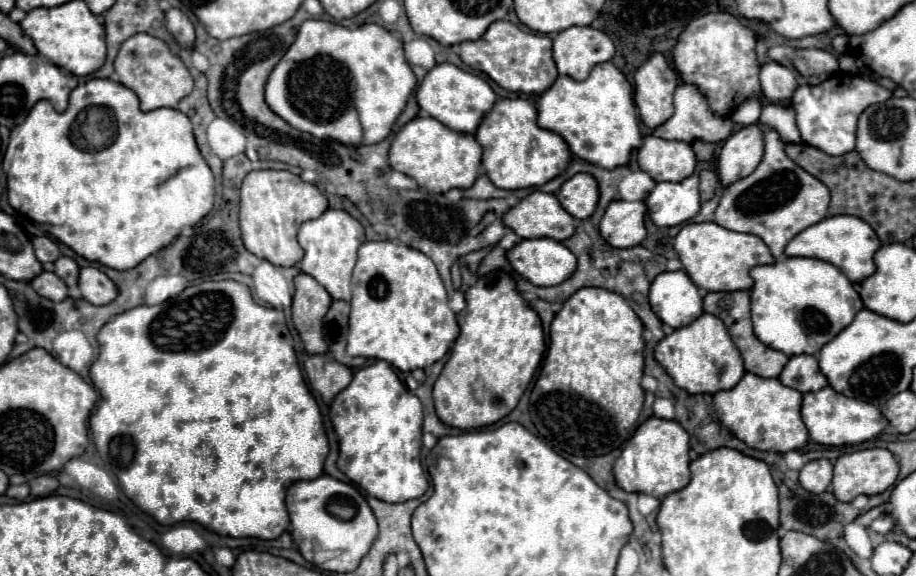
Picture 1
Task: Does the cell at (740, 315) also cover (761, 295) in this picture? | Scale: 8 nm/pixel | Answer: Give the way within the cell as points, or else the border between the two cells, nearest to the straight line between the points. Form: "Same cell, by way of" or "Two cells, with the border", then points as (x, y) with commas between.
Two cells, with the border (750, 291), (751, 320), (756, 337), (764, 345), (782, 351), (789, 358)

